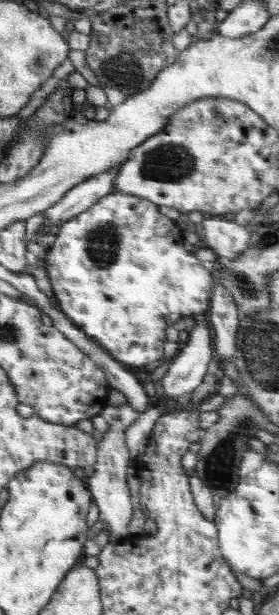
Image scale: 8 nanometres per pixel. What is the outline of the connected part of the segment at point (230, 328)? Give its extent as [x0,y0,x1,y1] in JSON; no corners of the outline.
[207,284,240,361]

